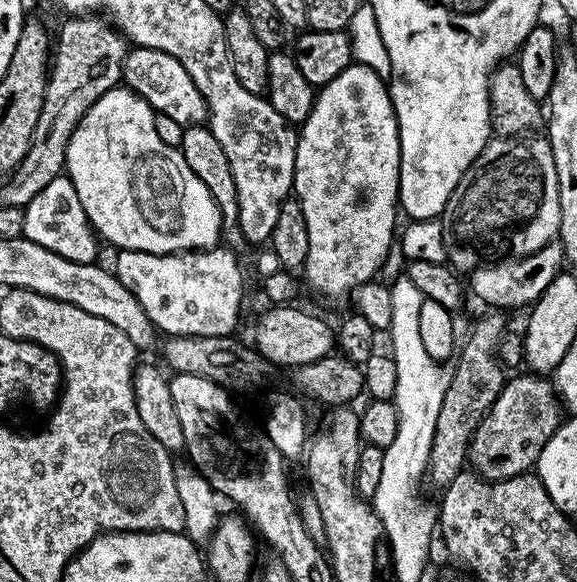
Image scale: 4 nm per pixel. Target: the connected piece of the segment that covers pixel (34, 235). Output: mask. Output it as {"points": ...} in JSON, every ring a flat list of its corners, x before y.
{"points":[[60,175,34,197,23,209,23,236,33,243,53,251,70,261,92,264,99,253,100,238,91,227,91,220,85,215,85,207,81,207,81,199,77,199,77,187,73,187,71,178]]}

